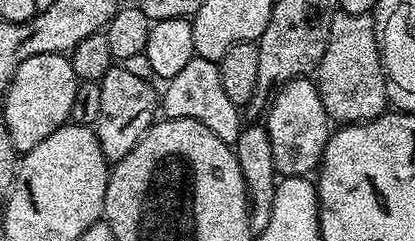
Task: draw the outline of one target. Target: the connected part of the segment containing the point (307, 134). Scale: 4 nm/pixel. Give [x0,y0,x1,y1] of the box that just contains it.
[266,76,330,178]

